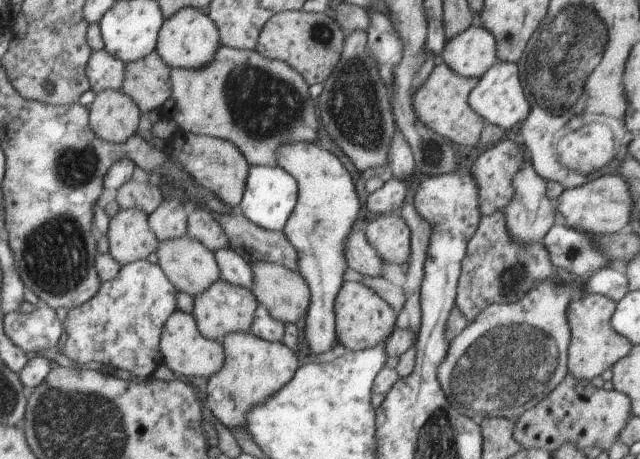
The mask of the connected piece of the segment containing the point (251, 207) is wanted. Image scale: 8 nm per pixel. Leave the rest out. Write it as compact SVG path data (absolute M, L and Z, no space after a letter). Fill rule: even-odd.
M248 165L245 187L237 210L245 219L266 230L282 231L296 202L296 183L282 167Z

